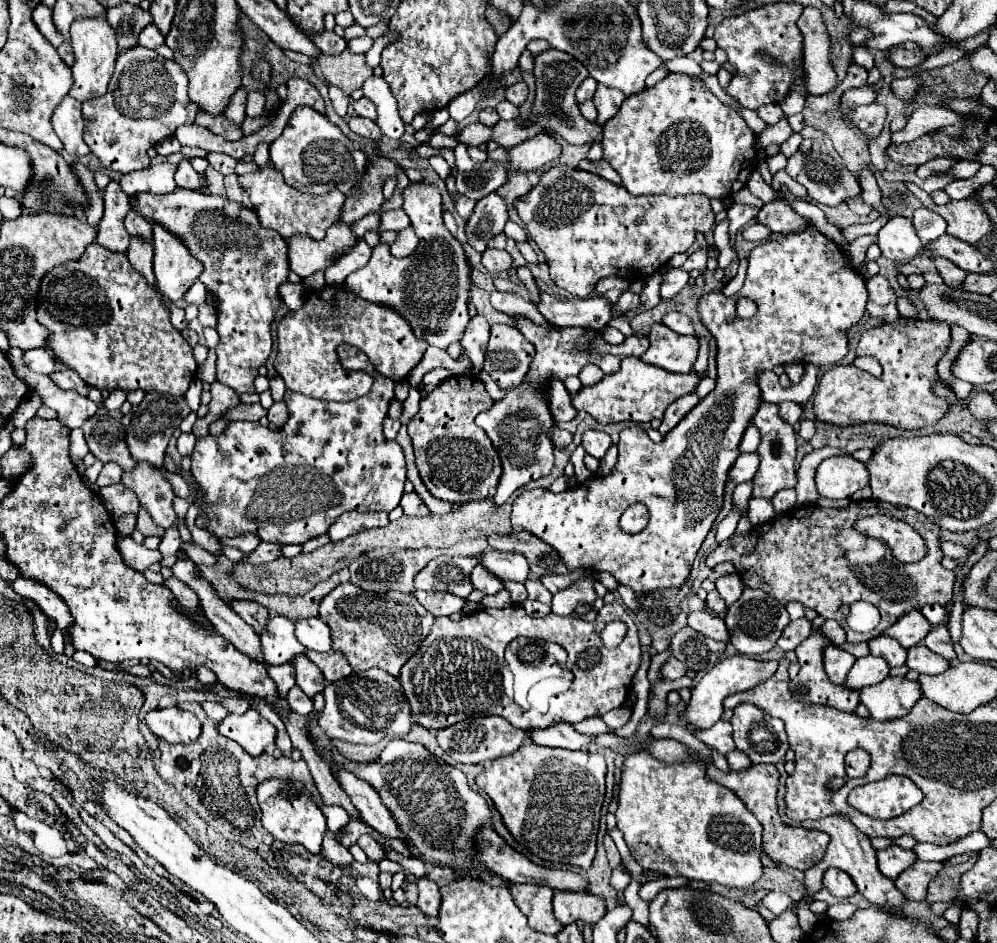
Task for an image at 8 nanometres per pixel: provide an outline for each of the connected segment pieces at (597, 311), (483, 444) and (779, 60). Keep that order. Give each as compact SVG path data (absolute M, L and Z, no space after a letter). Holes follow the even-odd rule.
M540 293L542 299L538 303L538 311L544 315L544 319L548 323L554 323L558 327L586 327L586 329L594 329L594 331L602 331L610 319L612 319L612 307L614 303L610 299L606 299L604 295L592 295L588 299L558 299L552 297L548 293Z
M468 375L450 377L422 397L420 411L408 425L408 433L412 437L420 477L434 497L450 503L466 503L494 495L502 475L500 459L488 435L474 423L474 417L488 411L492 403L484 383Z
M772 3L772 5L762 5L756 9L750 9L742 15L736 17L726 17L718 27L716 27L716 43L720 49L726 51L728 61L738 69L738 75L732 77L726 93L736 99L742 107L746 109L758 109L760 105L768 105L768 103L780 103L790 85L796 81L796 59L802 55L802 33L796 25L798 17L802 13L802 5L800 3ZM760 51L764 51L768 57L772 57L772 63L762 61L760 59Z

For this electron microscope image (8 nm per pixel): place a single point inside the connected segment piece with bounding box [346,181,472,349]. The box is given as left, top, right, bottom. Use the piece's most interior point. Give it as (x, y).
(430, 288)

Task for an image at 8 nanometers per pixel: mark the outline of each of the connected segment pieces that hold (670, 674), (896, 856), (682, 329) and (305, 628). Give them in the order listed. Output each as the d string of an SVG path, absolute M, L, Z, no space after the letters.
M670 657L662 667L660 667L660 675L666 677L666 679L680 679L684 677L686 673L686 667L676 659L676 657Z
M890 845L886 849L878 849L876 859L878 859L878 869L882 871L882 875L894 881L904 869L908 869L916 861L916 855L910 849Z
M666 313L664 315L664 319L662 319L662 323L666 325L666 327L670 327L672 331L676 331L676 333L680 333L680 335L690 335L690 333L694 333L694 327L692 327L692 321L690 321L690 317L688 315L682 315L682 313Z
M302 619L296 621L296 637L300 643L312 651L330 651L332 649L332 633L330 627L320 619Z

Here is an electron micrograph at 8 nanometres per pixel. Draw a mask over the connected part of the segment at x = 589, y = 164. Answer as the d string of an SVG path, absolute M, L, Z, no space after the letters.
M584 159L584 161L580 161L580 165L578 165L578 169L584 169L584 171L590 171L590 173L594 173L594 175L600 175L600 177L604 177L606 181L610 181L610 183L620 183L620 175L610 167L610 163L606 163L606 161L588 161L588 159Z

